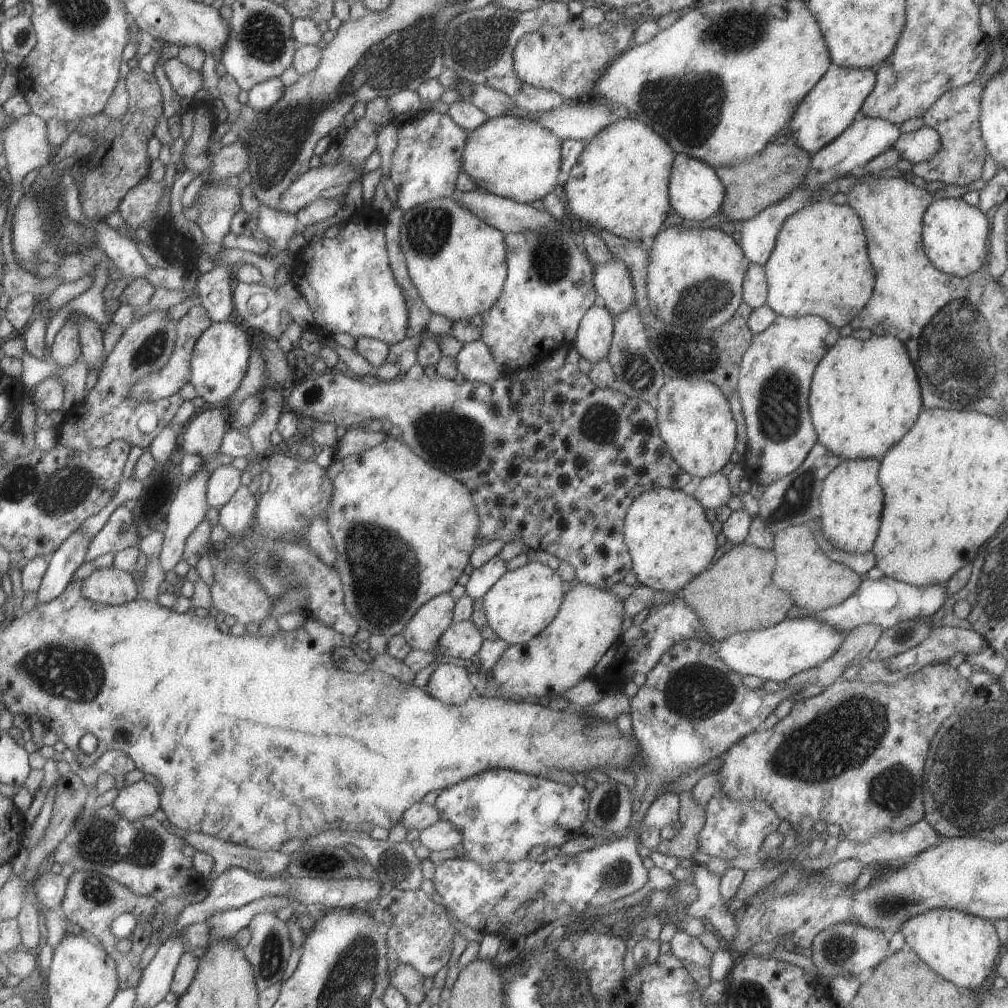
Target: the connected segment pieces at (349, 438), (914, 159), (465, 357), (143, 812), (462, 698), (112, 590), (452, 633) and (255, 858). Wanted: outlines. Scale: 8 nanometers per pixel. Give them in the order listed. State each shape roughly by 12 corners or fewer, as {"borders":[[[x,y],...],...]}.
{"borders":[[[363,427],[341,430],[333,460],[359,455],[386,439]],[[923,125],[900,134],[892,148],[913,165],[940,148],[939,134]],[[479,339],[455,360],[464,381],[491,382],[505,374]],[[143,780],[118,790],[110,805],[123,819],[150,817],[160,796]],[[439,663],[421,689],[461,705],[474,694],[463,666]],[[99,568],[82,596],[114,606],[138,599],[133,573]],[[470,620],[453,621],[435,657],[470,659],[484,639]],[[187,831],[182,840],[228,867],[285,874],[291,854],[241,847]]]}

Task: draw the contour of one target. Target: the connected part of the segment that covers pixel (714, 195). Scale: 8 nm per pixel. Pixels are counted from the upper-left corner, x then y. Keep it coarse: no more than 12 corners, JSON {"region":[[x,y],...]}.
{"region":[[674,154],[670,207],[701,222],[720,212],[726,191],[714,170]]}

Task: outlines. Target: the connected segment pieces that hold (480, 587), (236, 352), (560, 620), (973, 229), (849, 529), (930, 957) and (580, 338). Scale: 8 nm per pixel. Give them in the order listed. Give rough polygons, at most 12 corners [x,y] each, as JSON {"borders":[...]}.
{"borders":[[[493,556],[467,572],[465,594],[479,599],[506,572]],[[211,323],[189,362],[204,407],[228,401],[248,370],[251,332]],[[566,587],[551,623],[499,656],[486,695],[551,700],[622,635],[610,589]],[[941,197],[922,217],[931,265],[965,277],[986,262],[990,224]],[[842,459],[821,482],[823,537],[865,554],[884,495],[880,462]],[[933,908],[900,932],[935,974],[975,994],[995,968],[993,922]],[[591,306],[574,348],[591,364],[607,357],[613,314]]]}

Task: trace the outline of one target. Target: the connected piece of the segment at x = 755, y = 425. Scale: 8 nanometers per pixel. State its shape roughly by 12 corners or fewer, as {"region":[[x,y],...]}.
{"region":[[816,315],[753,336],[736,385],[751,483],[793,472],[817,441],[808,408],[840,338]]}

